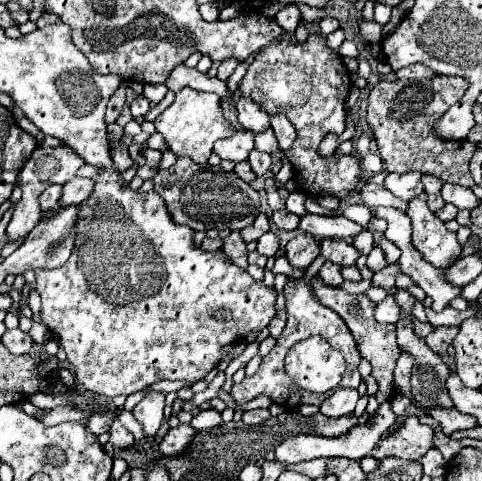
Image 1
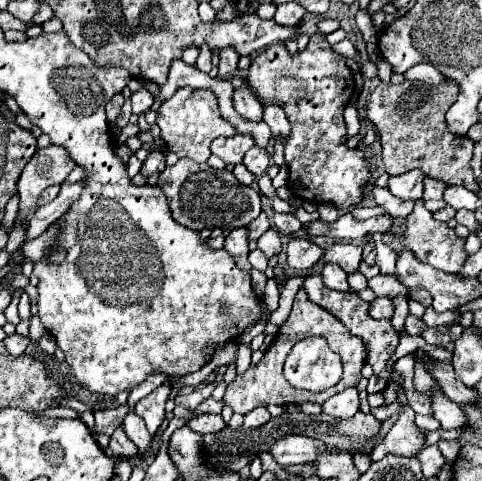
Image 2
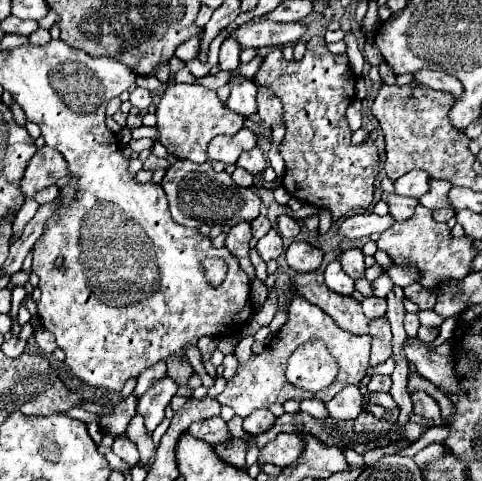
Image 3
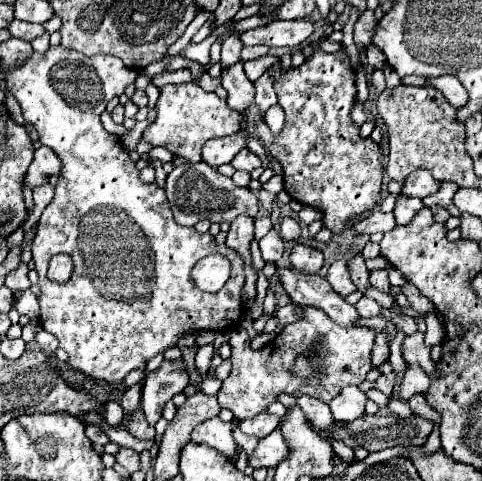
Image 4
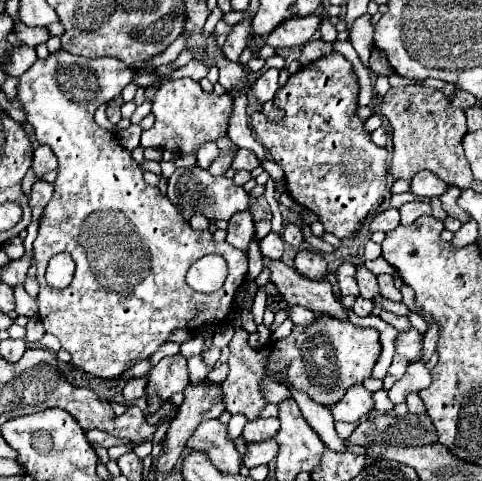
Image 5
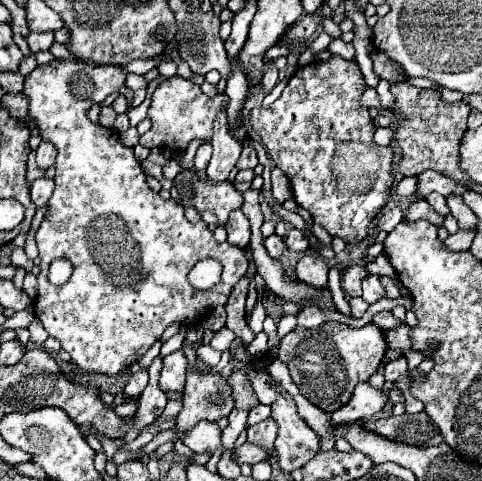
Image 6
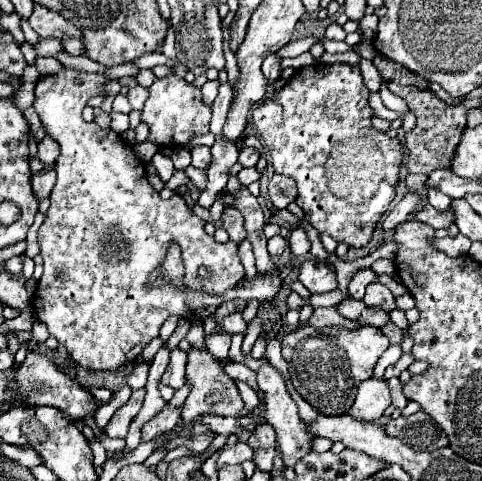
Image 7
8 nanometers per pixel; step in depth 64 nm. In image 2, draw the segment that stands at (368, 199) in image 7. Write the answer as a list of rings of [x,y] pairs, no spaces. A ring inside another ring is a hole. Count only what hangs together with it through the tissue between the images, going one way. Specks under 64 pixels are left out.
[[[312,34],[306,50],[296,54],[290,54],[286,44],[274,44],[272,48],[266,48],[258,58],[252,60],[246,84],[264,106],[268,106],[270,102],[280,104],[292,124],[292,134],[284,144],[284,158],[290,170],[290,192],[302,200],[316,204],[334,204],[340,210],[348,210],[350,206],[358,204],[362,198],[362,186],[371,177],[374,152],[367,147],[350,149],[346,146],[346,124],[342,112],[350,102],[350,96],[354,94],[354,78],[346,66],[346,58],[336,54],[322,34]]]

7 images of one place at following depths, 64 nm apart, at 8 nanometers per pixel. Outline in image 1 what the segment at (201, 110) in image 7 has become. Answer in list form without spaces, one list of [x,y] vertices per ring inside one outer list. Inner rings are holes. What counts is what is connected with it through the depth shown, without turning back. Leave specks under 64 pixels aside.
[[[182,88],[176,94],[174,102],[154,120],[154,126],[156,126],[156,132],[160,132],[164,136],[168,148],[178,158],[188,156],[198,164],[208,162],[216,140],[236,134],[236,128],[222,114],[220,98],[216,94],[208,94],[208,92],[200,92],[200,90],[192,90],[192,88]]]

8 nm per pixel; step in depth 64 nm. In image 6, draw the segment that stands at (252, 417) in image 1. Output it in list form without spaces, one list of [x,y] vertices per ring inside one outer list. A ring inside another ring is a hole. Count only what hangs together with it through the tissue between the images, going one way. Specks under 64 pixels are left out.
[[[268,418],[264,422],[258,422],[254,426],[248,426],[246,428],[246,434],[248,434],[248,442],[258,444],[258,446],[264,446],[270,452],[274,448],[274,440],[276,440],[278,428],[276,428],[276,422]]]

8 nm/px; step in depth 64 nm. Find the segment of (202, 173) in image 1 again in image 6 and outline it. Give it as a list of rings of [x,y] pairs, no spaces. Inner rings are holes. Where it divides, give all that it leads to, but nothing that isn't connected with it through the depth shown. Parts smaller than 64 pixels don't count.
[[[182,170],[170,188],[170,198],[180,202],[184,208],[196,208],[198,212],[212,212],[216,214],[219,225],[225,225],[232,210],[240,208],[244,202],[242,194],[236,186],[228,180],[214,182],[210,178],[200,180],[198,174],[192,170]]]

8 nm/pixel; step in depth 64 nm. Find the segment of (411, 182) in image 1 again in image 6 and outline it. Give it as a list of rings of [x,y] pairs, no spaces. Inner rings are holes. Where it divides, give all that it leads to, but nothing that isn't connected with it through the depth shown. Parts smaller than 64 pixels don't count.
[[[424,170],[424,172],[418,176],[416,194],[422,196],[422,198],[426,198],[430,192],[438,192],[438,194],[442,194],[442,196],[448,196],[448,194],[464,194],[464,192],[466,192],[466,186],[464,186],[464,184],[458,184],[458,182],[452,180],[452,178],[440,176],[440,172]]]

